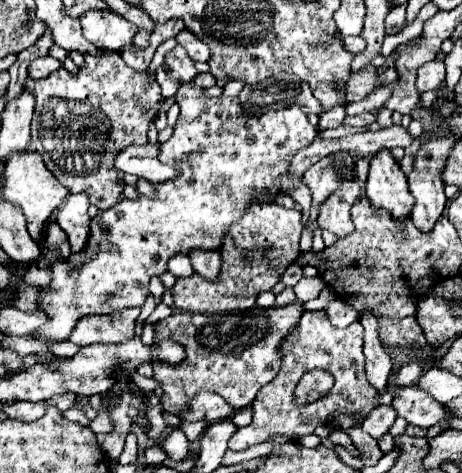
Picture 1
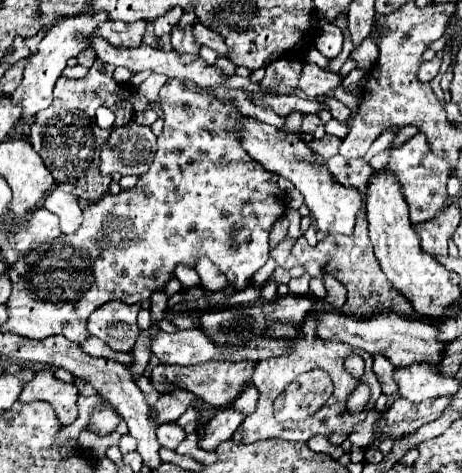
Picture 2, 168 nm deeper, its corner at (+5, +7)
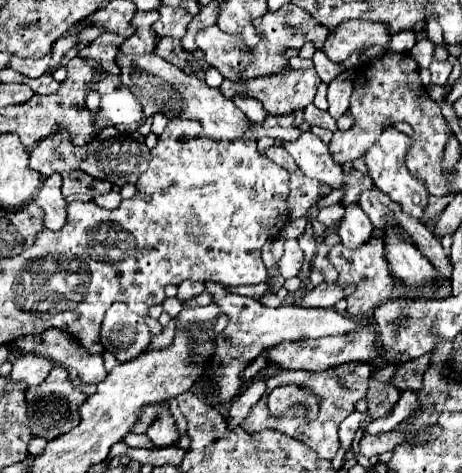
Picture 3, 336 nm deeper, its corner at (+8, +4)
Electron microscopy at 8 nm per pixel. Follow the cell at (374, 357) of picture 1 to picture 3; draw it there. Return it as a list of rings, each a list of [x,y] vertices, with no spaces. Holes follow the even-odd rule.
[[[372,378],[370,388],[366,392],[370,420],[378,420],[378,418],[388,416],[392,412],[392,408],[396,406],[398,398],[400,398],[400,392],[392,384],[384,384],[384,382]]]

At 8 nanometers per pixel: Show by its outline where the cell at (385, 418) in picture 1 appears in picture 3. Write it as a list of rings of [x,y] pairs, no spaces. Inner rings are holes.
[[[356,414],[348,416],[342,424],[340,424],[340,444],[348,450],[352,446],[352,440],[354,440],[354,432],[356,428],[360,426],[360,420],[356,418]]]

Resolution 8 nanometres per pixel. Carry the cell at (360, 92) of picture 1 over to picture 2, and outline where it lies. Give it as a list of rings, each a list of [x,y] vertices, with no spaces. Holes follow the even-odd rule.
[[[305,63],[303,75],[299,79],[299,89],[307,93],[309,97],[329,95],[341,85],[341,81],[343,81],[341,73],[331,73],[331,71],[317,67],[315,63]]]

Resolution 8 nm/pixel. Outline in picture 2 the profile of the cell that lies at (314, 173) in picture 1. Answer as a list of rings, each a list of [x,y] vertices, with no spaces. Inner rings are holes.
[[[325,135],[323,139],[313,139],[311,143],[309,143],[309,147],[317,153],[317,155],[321,155],[323,159],[327,157],[333,157],[333,155],[337,155],[339,153],[339,145],[341,145],[341,139],[339,137],[331,137],[331,135]]]

